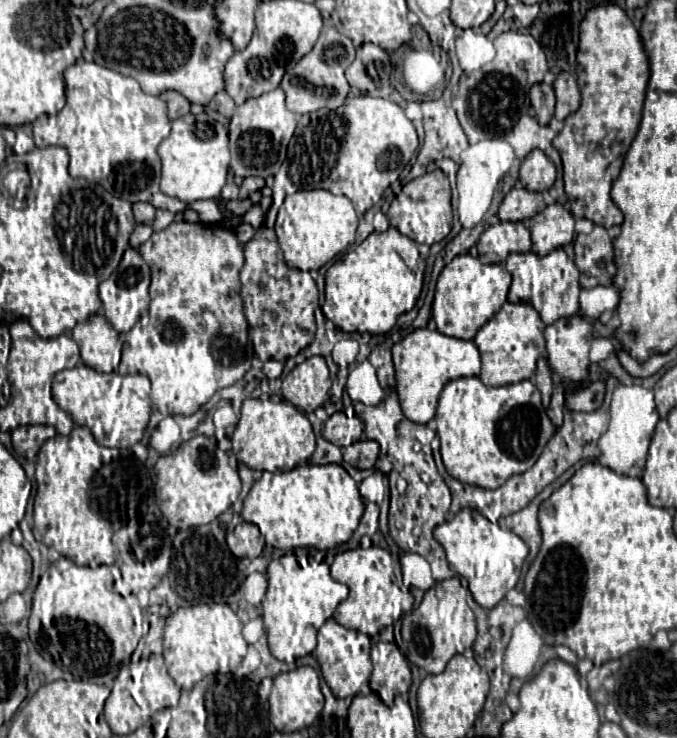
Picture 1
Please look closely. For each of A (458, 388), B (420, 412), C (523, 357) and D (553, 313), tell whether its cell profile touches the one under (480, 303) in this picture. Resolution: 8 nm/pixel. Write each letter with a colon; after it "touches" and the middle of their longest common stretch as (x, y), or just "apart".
A: apart
B: touches (450, 336)
C: touches (489, 319)
D: touches (510, 282)

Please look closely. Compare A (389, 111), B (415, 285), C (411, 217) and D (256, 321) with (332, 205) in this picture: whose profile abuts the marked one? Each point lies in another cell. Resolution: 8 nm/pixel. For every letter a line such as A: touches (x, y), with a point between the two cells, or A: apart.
A: touches (324, 189)
B: touches (346, 250)
C: apart
D: touches (284, 258)

